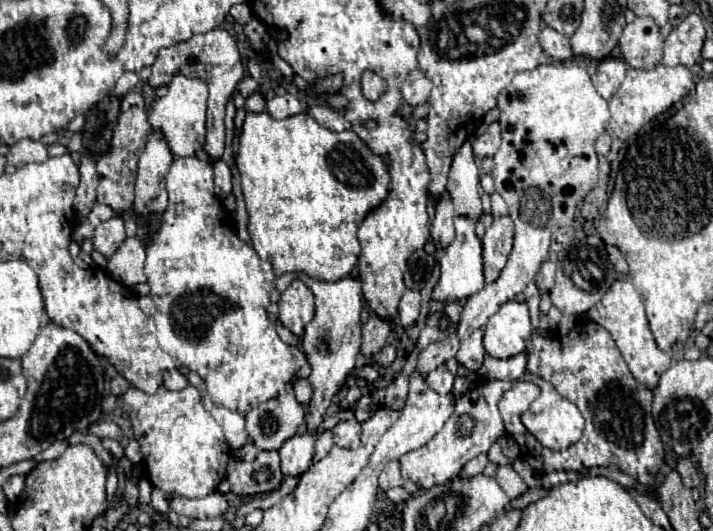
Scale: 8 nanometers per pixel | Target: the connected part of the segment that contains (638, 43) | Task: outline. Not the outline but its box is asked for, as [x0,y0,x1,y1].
[620,17,664,69]

